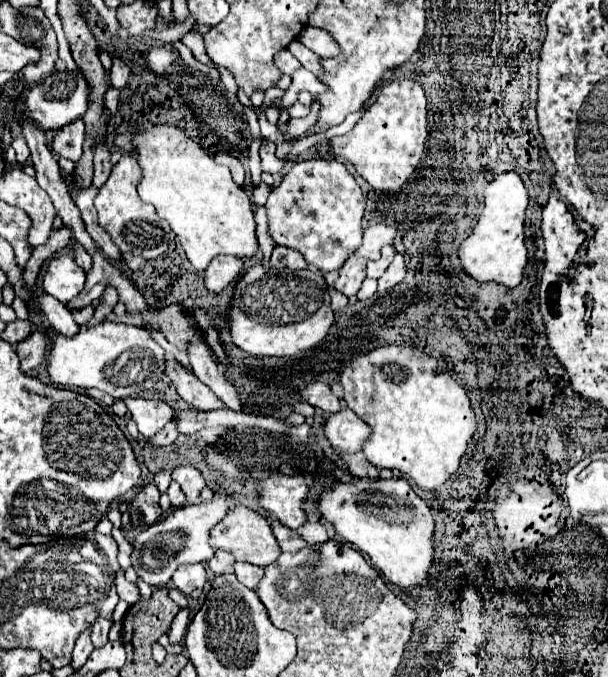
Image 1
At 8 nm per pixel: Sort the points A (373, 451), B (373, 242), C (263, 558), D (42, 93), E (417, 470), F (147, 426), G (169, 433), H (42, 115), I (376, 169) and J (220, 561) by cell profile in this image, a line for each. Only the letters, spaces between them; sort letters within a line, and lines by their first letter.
A E
B
C
D H
F
G
I
J

